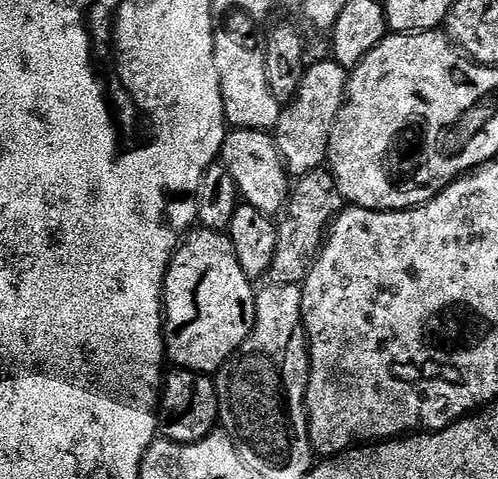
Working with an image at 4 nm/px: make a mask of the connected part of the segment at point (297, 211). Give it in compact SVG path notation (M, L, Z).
M308 171L305 174L297 185L295 182L278 221L277 249L270 270L270 281L274 285L300 285L303 282L324 244L326 230L346 205L331 172Z

